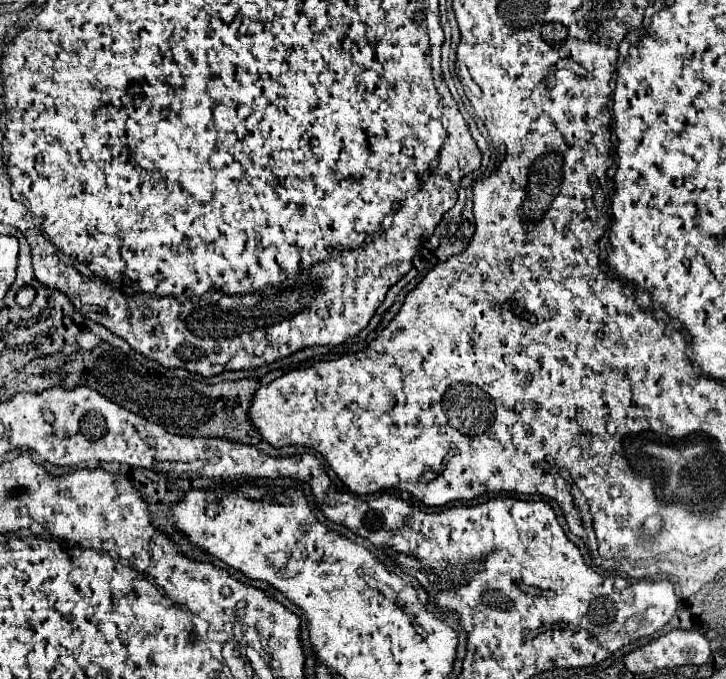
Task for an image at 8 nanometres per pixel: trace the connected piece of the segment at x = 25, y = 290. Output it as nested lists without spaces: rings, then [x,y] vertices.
[[[21,287],[17,291],[17,297],[15,297],[19,307],[29,307],[33,303],[33,299],[35,299],[35,289],[33,287]]]

